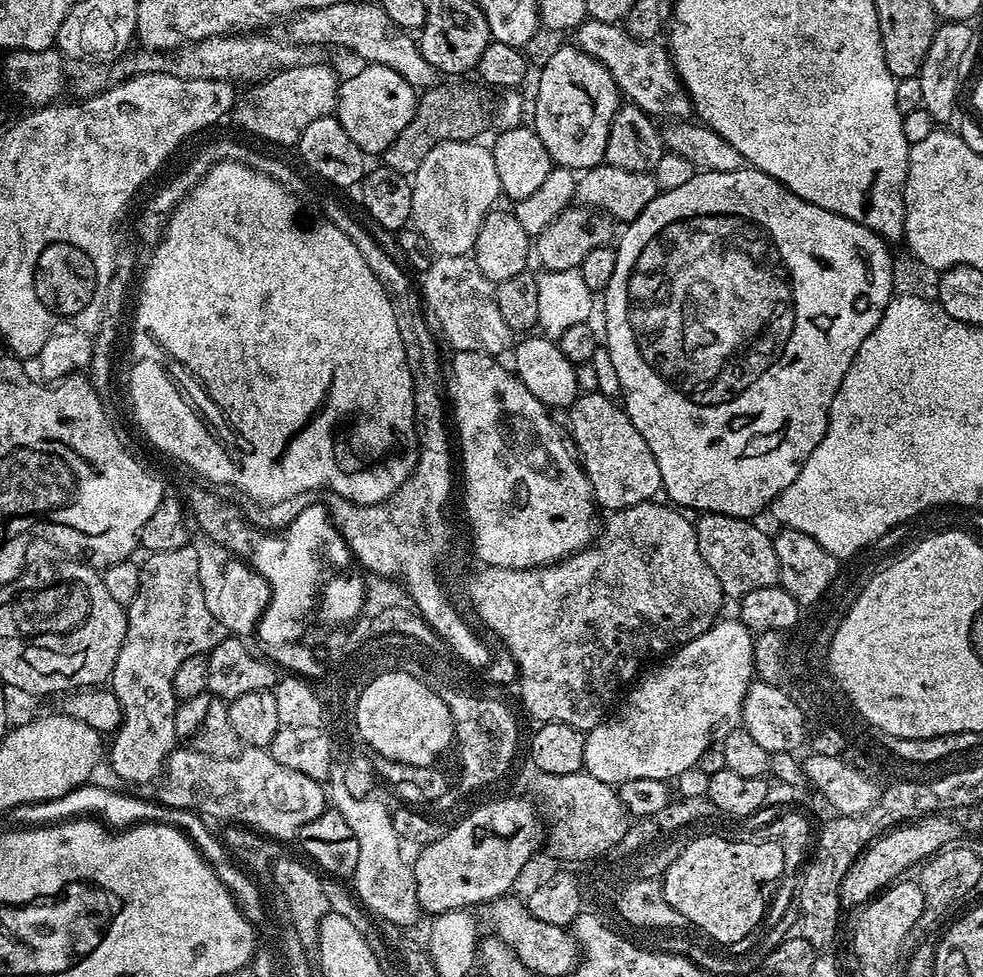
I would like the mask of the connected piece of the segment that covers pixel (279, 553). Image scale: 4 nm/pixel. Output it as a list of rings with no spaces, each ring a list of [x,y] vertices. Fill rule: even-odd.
[[[312,504],[309,508],[304,508],[288,525],[282,530],[276,530],[271,535],[276,539],[276,552],[266,550],[266,542],[260,544],[260,552],[258,552],[258,562],[253,562],[252,567],[264,577],[265,582],[270,589],[270,606],[264,609],[264,615],[258,621],[258,632],[261,637],[267,638],[270,630],[274,630],[274,618],[279,614],[288,616],[294,614],[294,610],[300,608],[300,600],[306,598],[306,574],[314,574],[316,572],[316,552],[312,550],[312,546],[316,544],[324,544],[326,538],[332,536],[332,531],[336,529],[332,524],[332,516],[320,504]]]

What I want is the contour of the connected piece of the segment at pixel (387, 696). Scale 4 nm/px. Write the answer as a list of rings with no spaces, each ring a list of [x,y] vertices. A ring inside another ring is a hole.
[[[395,672],[391,678],[376,680],[356,707],[354,722],[372,752],[410,766],[435,765],[436,759],[454,744],[452,715],[446,702],[406,673]]]

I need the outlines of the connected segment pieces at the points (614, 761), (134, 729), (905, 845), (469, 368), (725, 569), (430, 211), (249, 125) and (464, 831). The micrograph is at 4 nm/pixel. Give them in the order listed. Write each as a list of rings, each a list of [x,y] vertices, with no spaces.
[[[739,618],[724,619],[717,619],[710,630],[680,645],[671,654],[653,663],[656,665],[649,672],[641,671],[635,677],[631,685],[633,688],[627,689],[629,692],[624,705],[585,735],[583,771],[598,778],[598,782],[613,786],[625,784],[634,778],[672,782],[675,776],[690,771],[707,754],[712,743],[715,745],[723,741],[730,729],[740,724],[746,690],[751,686],[756,670],[752,645],[754,636]]]
[[[195,547],[154,552],[147,559],[140,564],[138,594],[134,594],[134,602],[126,608],[126,638],[110,677],[110,690],[120,703],[120,727],[111,737],[112,748],[110,744],[106,760],[112,763],[113,774],[128,784],[148,784],[163,773],[165,760],[178,744],[174,730],[178,701],[172,689],[175,671],[191,655],[206,654],[218,646],[218,642],[226,635],[224,627],[216,621],[214,614],[210,614],[210,606],[206,606],[202,582],[198,582],[198,554]]]
[[[921,818],[883,833],[865,848],[863,854],[850,866],[850,870],[846,870],[846,878],[842,878],[840,887],[841,909],[859,909],[873,896],[883,892],[893,882],[899,881],[907,873],[904,872],[907,868],[915,869],[929,856],[955,845],[959,841],[956,839],[961,836],[960,828],[947,818]]]
[[[456,352],[453,355],[452,360],[452,406],[450,402],[450,408],[456,411],[456,428],[460,431],[460,456],[464,459],[464,512],[468,515],[468,524],[467,527],[470,529],[471,539],[472,539],[472,547],[475,553],[475,559],[479,561],[481,565],[490,567],[490,568],[538,568],[545,564],[554,564],[557,560],[563,560],[572,555],[574,552],[581,552],[583,548],[589,547],[593,543],[594,533],[598,528],[598,520],[596,524],[596,512],[598,513],[597,505],[594,503],[592,499],[592,487],[590,486],[590,482],[586,478],[586,474],[584,473],[584,469],[580,467],[577,457],[573,455],[570,451],[569,445],[565,443],[563,444],[560,441],[560,436],[556,433],[556,428],[552,425],[552,420],[550,417],[549,409],[545,408],[542,402],[538,402],[538,398],[534,398],[534,394],[530,394],[530,390],[526,390],[526,386],[524,383],[519,380],[516,376],[515,371],[511,367],[503,368],[499,363],[501,362],[495,356],[487,356],[484,352]]]
[[[705,512],[699,519],[695,521],[698,550],[706,558],[706,566],[714,570],[714,578],[718,578],[725,597],[739,598],[750,594],[750,590],[779,584],[780,567],[778,554],[774,554],[773,537],[767,536],[756,522],[717,512]]]
[[[448,140],[444,144],[436,144],[434,150],[430,150],[430,154],[426,154],[426,158],[422,158],[422,162],[418,166],[416,175],[411,177],[412,181],[412,218],[411,227],[415,228],[418,234],[422,234],[422,238],[426,238],[426,242],[432,247],[436,256],[466,256],[471,253],[472,248],[476,244],[478,238],[478,230],[482,226],[482,222],[486,218],[488,212],[493,211],[496,196],[501,195],[500,183],[498,182],[498,170],[494,166],[494,158],[492,157],[491,147],[480,145],[480,142],[470,140]]]
[[[305,62],[298,67],[286,68],[280,72],[271,74],[261,82],[249,85],[237,95],[235,103],[232,105],[230,113],[233,119],[240,127],[254,134],[253,137],[266,143],[271,143],[277,147],[292,147],[300,141],[302,130],[306,128],[315,119],[331,115],[336,108],[336,96],[338,89],[338,76],[324,64],[311,64]]]
[[[512,796],[509,800],[492,800],[481,808],[476,808],[465,820],[449,827],[442,838],[430,842],[419,849],[416,861],[411,861],[414,882],[417,884],[417,902],[419,911],[426,914],[438,912],[458,912],[475,909],[475,904],[487,905],[493,900],[499,900],[513,891],[520,871],[528,864],[528,859],[536,852],[536,847],[542,844],[542,816],[536,813],[536,808],[528,800],[519,800]]]

